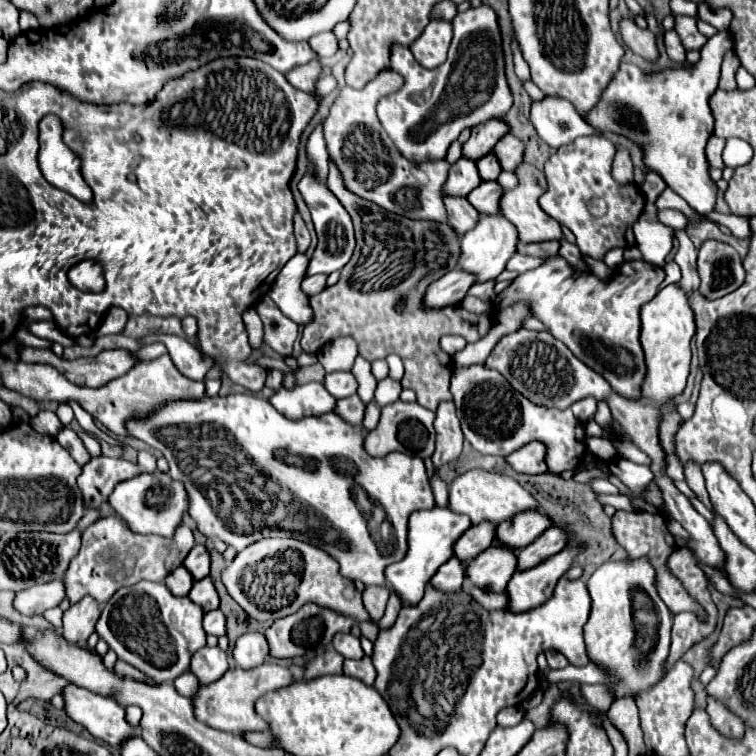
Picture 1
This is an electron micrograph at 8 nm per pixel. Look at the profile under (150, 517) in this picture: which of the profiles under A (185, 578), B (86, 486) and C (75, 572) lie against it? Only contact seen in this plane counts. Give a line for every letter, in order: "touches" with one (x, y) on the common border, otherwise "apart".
A: apart
B: touches (118, 484)
C: touches (143, 533)

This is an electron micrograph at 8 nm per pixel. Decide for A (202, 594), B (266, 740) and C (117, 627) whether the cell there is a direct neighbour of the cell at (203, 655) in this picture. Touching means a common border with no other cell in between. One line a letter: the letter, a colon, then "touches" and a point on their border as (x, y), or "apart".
A: apart
B: apart
C: touches (192, 656)

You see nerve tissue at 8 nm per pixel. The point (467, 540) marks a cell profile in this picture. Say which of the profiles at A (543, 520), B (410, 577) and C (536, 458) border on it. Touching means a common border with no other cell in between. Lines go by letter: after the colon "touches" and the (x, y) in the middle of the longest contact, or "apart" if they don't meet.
A: touches (495, 532)
B: touches (458, 539)
C: apart

